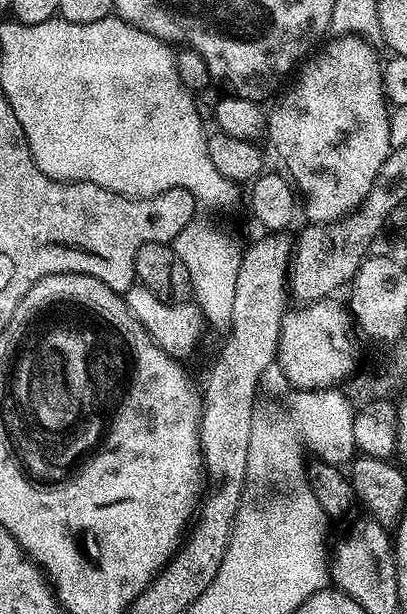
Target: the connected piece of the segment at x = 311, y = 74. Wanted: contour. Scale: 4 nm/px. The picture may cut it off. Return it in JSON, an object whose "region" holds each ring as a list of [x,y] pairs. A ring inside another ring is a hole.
{"region":[[[359,37],[333,39],[322,53],[314,52],[300,66],[297,82],[276,98],[277,106],[273,110],[268,110],[267,137],[269,133],[274,151],[281,156],[284,170],[302,197],[304,216],[306,213],[312,224],[331,224],[354,213],[370,193],[382,163],[389,158],[391,111],[387,106],[385,86],[381,84],[383,69],[379,61],[377,65],[372,49]]]}

